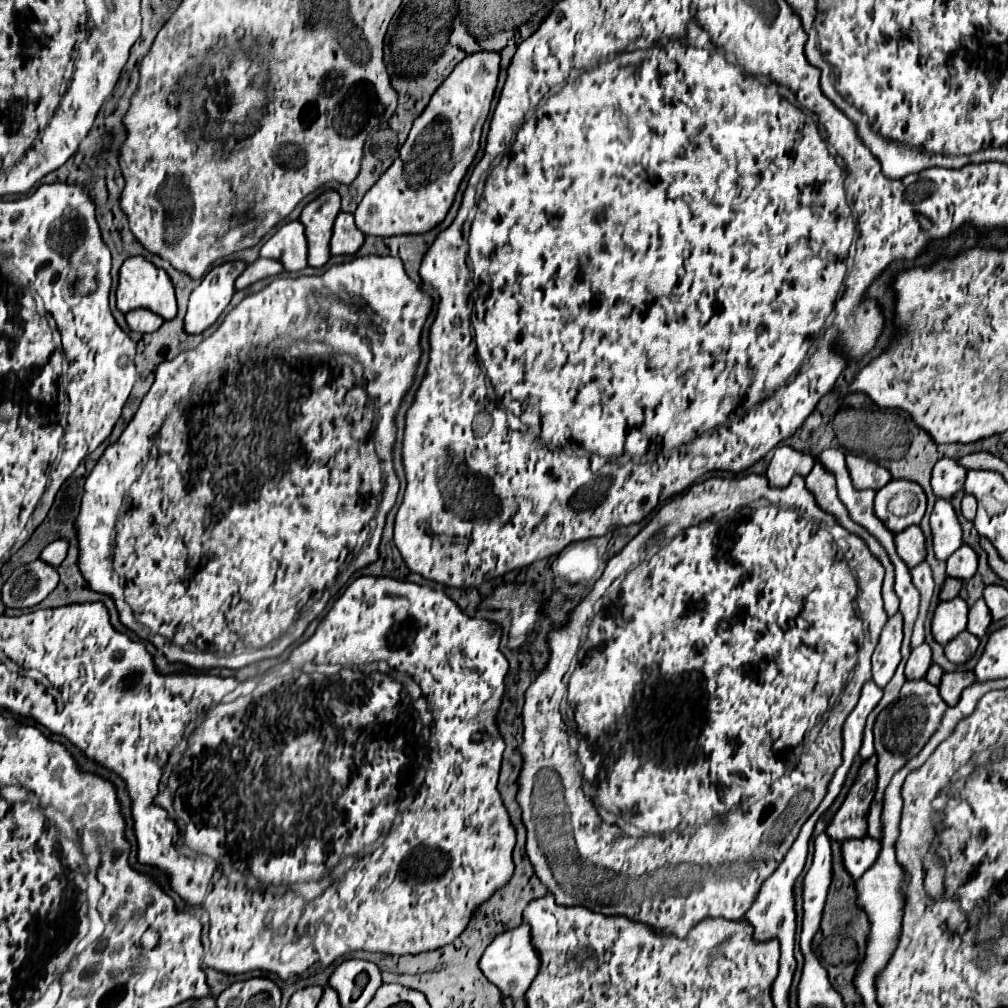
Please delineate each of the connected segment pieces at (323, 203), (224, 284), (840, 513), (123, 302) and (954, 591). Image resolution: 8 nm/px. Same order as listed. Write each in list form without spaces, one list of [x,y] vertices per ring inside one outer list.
[[[325,191],[303,209],[301,223],[305,225],[309,267],[323,267],[329,261],[331,229],[339,213],[339,207],[341,207],[341,199],[337,191]]]
[[[243,261],[223,263],[213,267],[201,283],[189,295],[189,307],[185,315],[185,333],[197,335],[211,327],[221,311],[229,305],[235,289],[233,283],[245,269]]]
[[[815,463],[813,471],[805,477],[805,485],[813,493],[817,505],[823,511],[831,513],[837,519],[837,523],[841,527],[845,527],[849,533],[859,535],[863,541],[867,541],[867,531],[863,531],[863,527],[859,527],[857,523],[851,523],[847,509],[843,507],[843,503],[839,503],[839,497],[835,491],[835,477],[829,471],[823,471],[823,467],[819,467],[819,463]]]
[[[143,257],[127,259],[119,275],[117,309],[121,313],[129,313],[133,309],[149,309],[159,317],[163,317],[165,321],[173,319],[177,313],[177,303],[175,303],[175,289],[171,287],[171,279],[167,279],[167,273],[163,269],[157,269],[153,263],[149,263]]]
[[[947,577],[941,591],[939,591],[939,599],[941,601],[949,601],[949,599],[955,599],[959,595],[959,589],[961,589],[963,583],[959,583],[959,579],[951,579]]]

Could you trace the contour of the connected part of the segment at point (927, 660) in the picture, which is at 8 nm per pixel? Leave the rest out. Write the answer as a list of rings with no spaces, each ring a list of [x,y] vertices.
[[[923,643],[911,651],[907,665],[905,665],[905,677],[907,679],[923,679],[929,665],[931,665],[931,647],[927,643]]]

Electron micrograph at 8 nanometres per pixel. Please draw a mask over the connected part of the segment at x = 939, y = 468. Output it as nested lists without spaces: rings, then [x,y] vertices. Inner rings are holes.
[[[939,459],[933,467],[933,493],[935,497],[941,499],[949,499],[951,495],[955,495],[957,491],[963,489],[963,475],[965,469],[959,467],[959,463],[955,459]]]

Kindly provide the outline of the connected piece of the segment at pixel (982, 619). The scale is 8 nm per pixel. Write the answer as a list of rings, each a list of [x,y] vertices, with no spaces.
[[[977,599],[973,607],[969,607],[969,621],[967,621],[967,631],[973,633],[975,637],[987,635],[987,627],[991,623],[991,615],[987,611],[987,605],[983,599]]]

